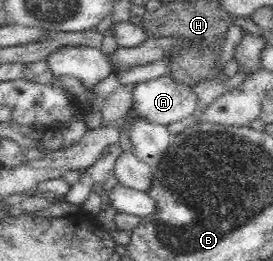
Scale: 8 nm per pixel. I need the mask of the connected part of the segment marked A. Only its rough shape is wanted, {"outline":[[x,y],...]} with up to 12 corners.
{"outline":[[167,75],[134,85],[132,107],[176,126],[196,93]]}

